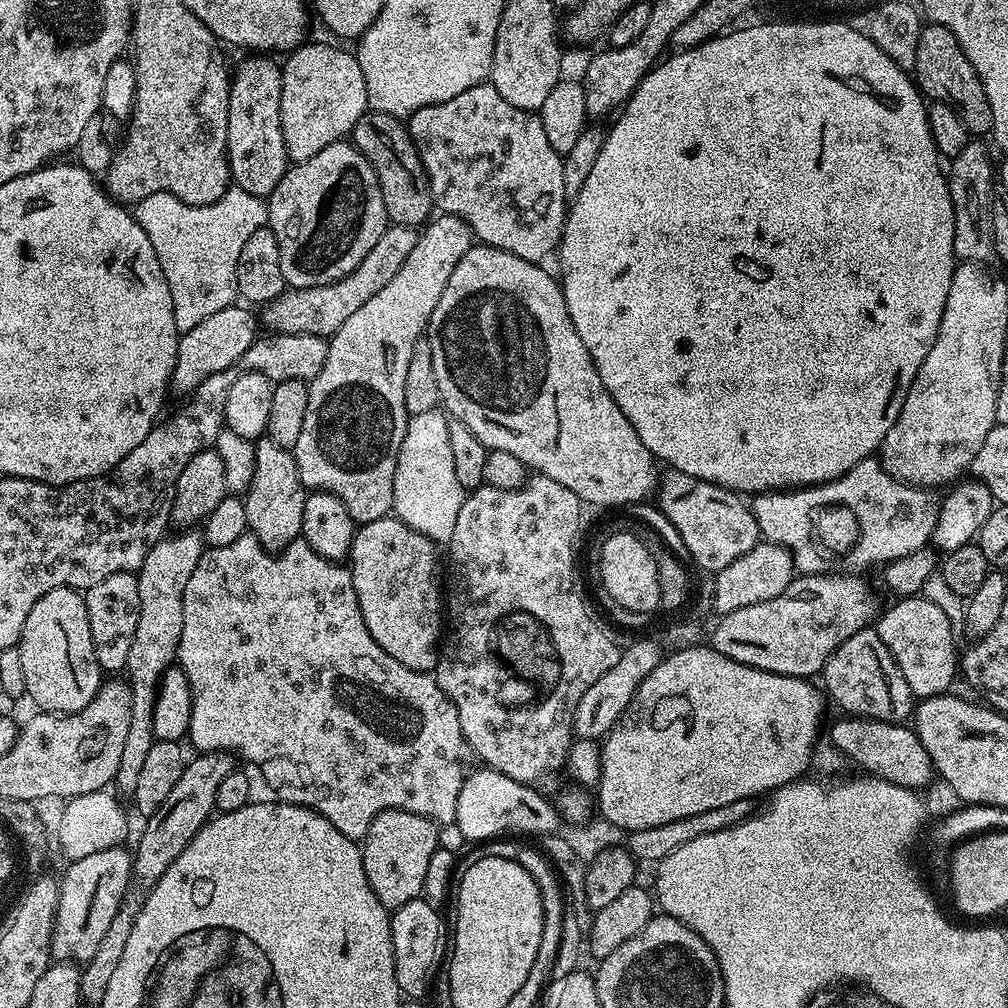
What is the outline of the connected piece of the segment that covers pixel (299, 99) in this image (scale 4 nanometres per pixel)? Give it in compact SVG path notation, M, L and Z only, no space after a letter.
M305 42L287 57L282 64L282 138L286 144L286 154L292 164L301 164L318 150L326 150L334 142L345 139L356 127L365 112L369 111L366 78L362 78L362 66L358 66L355 55L344 48L332 44L311 44Z

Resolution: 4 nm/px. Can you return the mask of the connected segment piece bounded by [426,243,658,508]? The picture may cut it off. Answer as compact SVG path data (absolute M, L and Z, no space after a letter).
M481 243L471 248L462 258L462 262L454 266L454 274L450 274L450 282L446 282L446 290L442 290L442 298L438 298L438 306L434 306L434 314L430 314L426 329L430 354L434 354L434 374L438 378L438 394L443 411L451 419L462 422L462 426L470 426L470 434L474 434L474 438L478 438L478 442L482 442L485 448L506 450L506 454L514 454L514 458L522 461L533 473L554 478L554 482L562 482L566 490L574 490L576 497L585 505L597 504L600 508L616 508L619 504L638 505L647 501L651 492L653 495L657 491L657 461L650 454L650 450L642 446L642 438L638 438L634 426L630 426L618 402L614 402L606 386L602 386L602 378L598 378L598 370L590 358L590 350L586 350L586 342L582 342L582 338L578 338L578 330L574 330L561 281L553 276L540 264Z

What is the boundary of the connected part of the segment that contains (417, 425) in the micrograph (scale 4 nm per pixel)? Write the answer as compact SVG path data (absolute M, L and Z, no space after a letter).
M443 411L427 412L411 417L408 429L402 438L402 450L398 450L398 466L394 470L394 494L392 506L396 519L406 522L418 530L427 540L447 542L454 534L454 522L458 519L458 510L462 510L466 490L454 474L454 454L450 450L449 417Z

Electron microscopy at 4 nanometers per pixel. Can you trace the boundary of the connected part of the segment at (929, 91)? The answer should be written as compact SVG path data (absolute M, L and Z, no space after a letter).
M928 22L921 27L914 80L929 101L950 106L950 110L958 114L962 126L966 126L973 137L984 138L991 133L994 114L990 110L990 98L986 98L986 90L970 58L966 58L958 38L954 38L954 34L944 24Z

